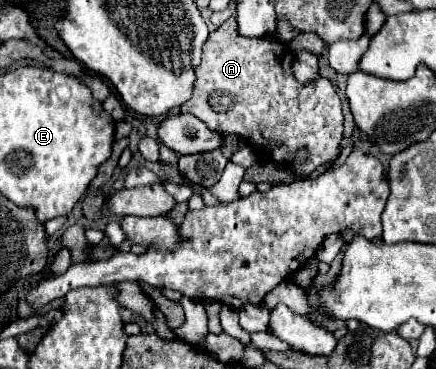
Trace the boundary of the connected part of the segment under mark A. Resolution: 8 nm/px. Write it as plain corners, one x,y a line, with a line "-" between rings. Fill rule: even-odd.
231,17
213,33
209,33
203,45
201,63
195,69
197,81
193,97
185,105
181,105
181,111
199,117
211,131
223,135
235,133
243,137
257,151
259,157
285,167
295,177
307,177
319,165
331,163
339,157
343,139
343,113
341,99
335,93
331,81
325,77
317,77
313,83
299,83
293,75
293,61
295,53
273,35
259,39
239,35
239,25
235,23
235,17
-
299,149
307,149
307,159
301,167
293,167
293,157

